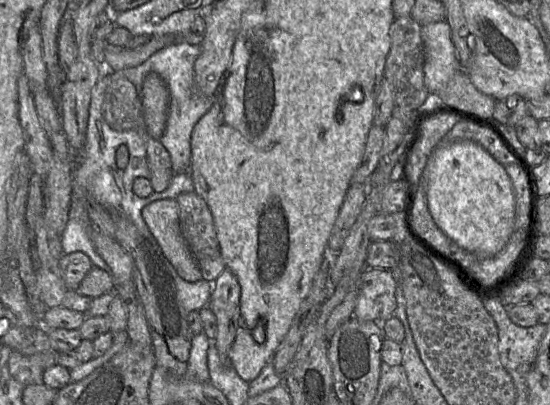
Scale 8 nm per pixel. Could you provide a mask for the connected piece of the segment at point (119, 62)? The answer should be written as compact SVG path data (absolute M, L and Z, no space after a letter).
M189 31L187 33L152 36L148 43L138 46L135 50L126 50L106 43L105 65L111 71L122 71L142 64L153 53L169 45L182 42L200 45L202 40L203 35L196 35Z

